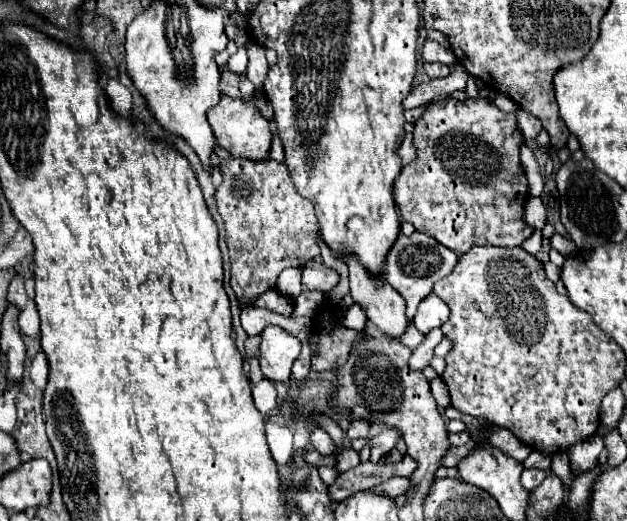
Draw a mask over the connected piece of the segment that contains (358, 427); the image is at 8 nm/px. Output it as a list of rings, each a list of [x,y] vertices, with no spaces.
[[[352,420],[350,428],[346,430],[346,436],[348,436],[350,440],[368,438],[368,436],[370,436],[370,424],[368,424],[368,422],[362,422],[362,420]]]

